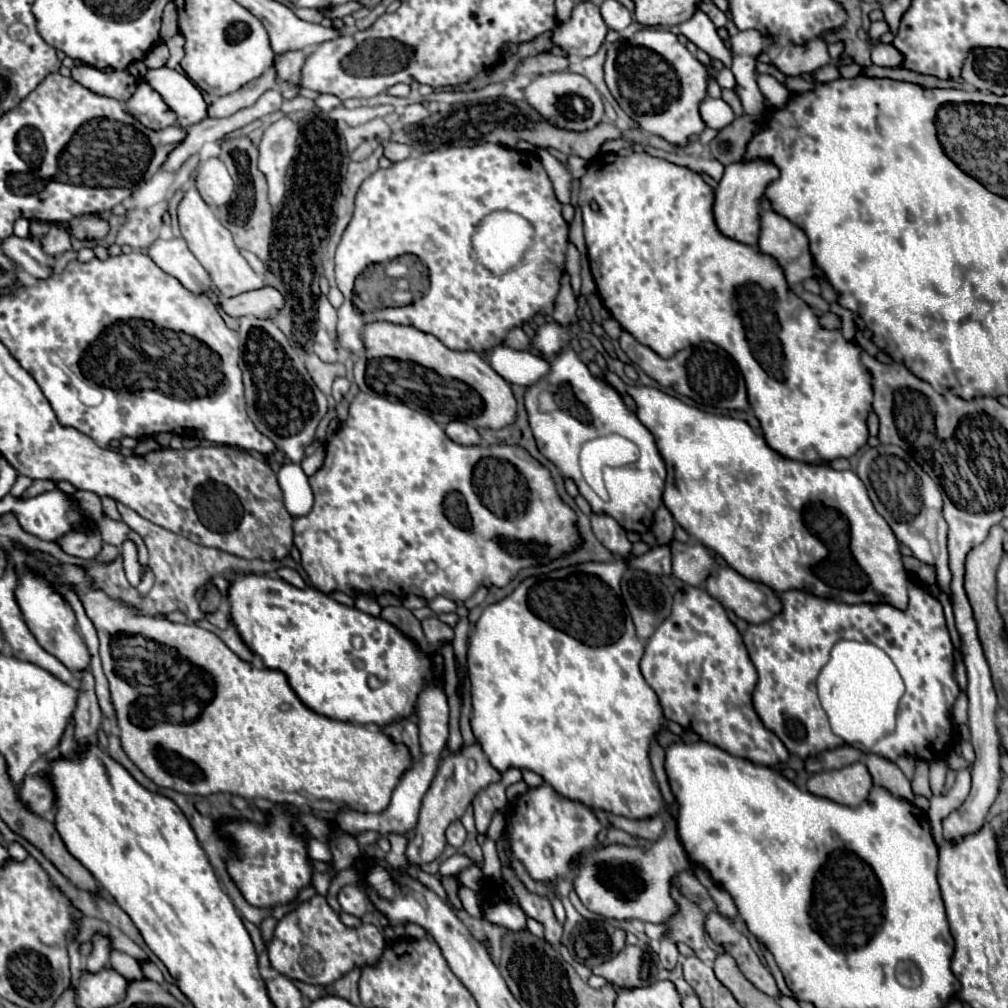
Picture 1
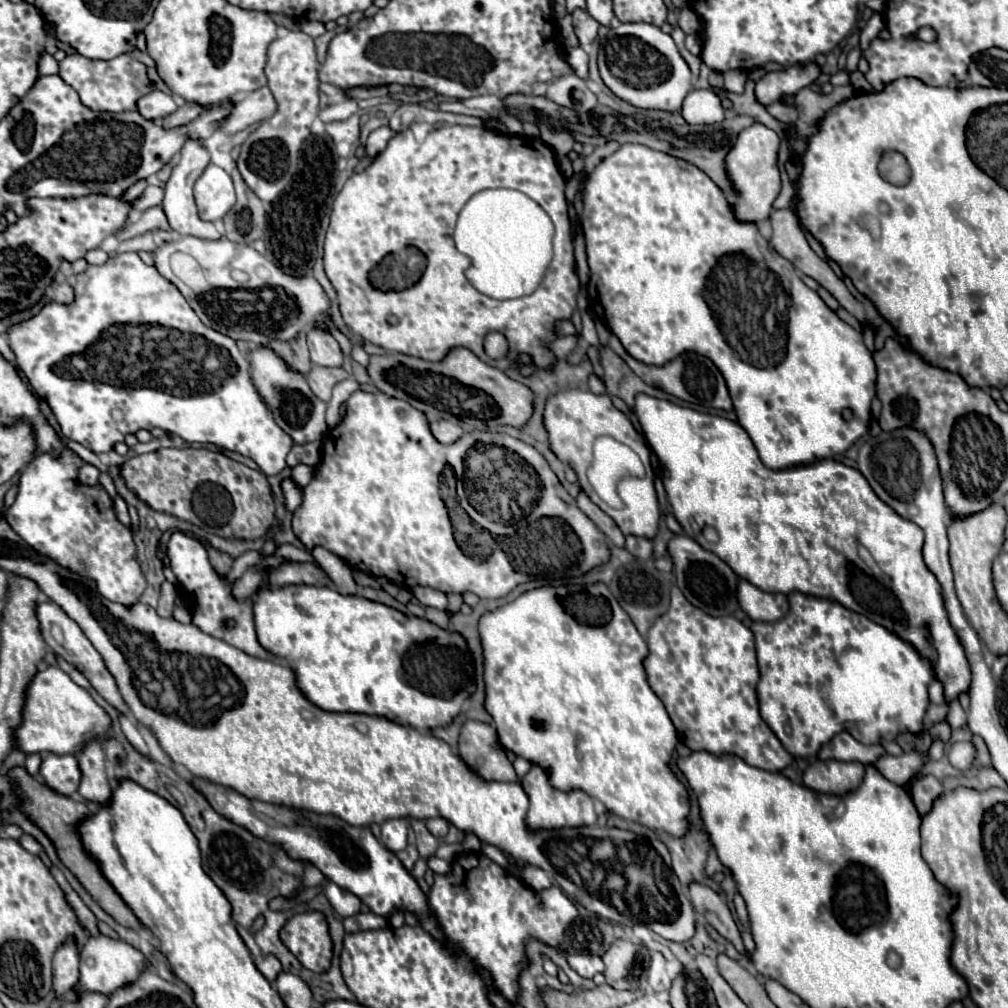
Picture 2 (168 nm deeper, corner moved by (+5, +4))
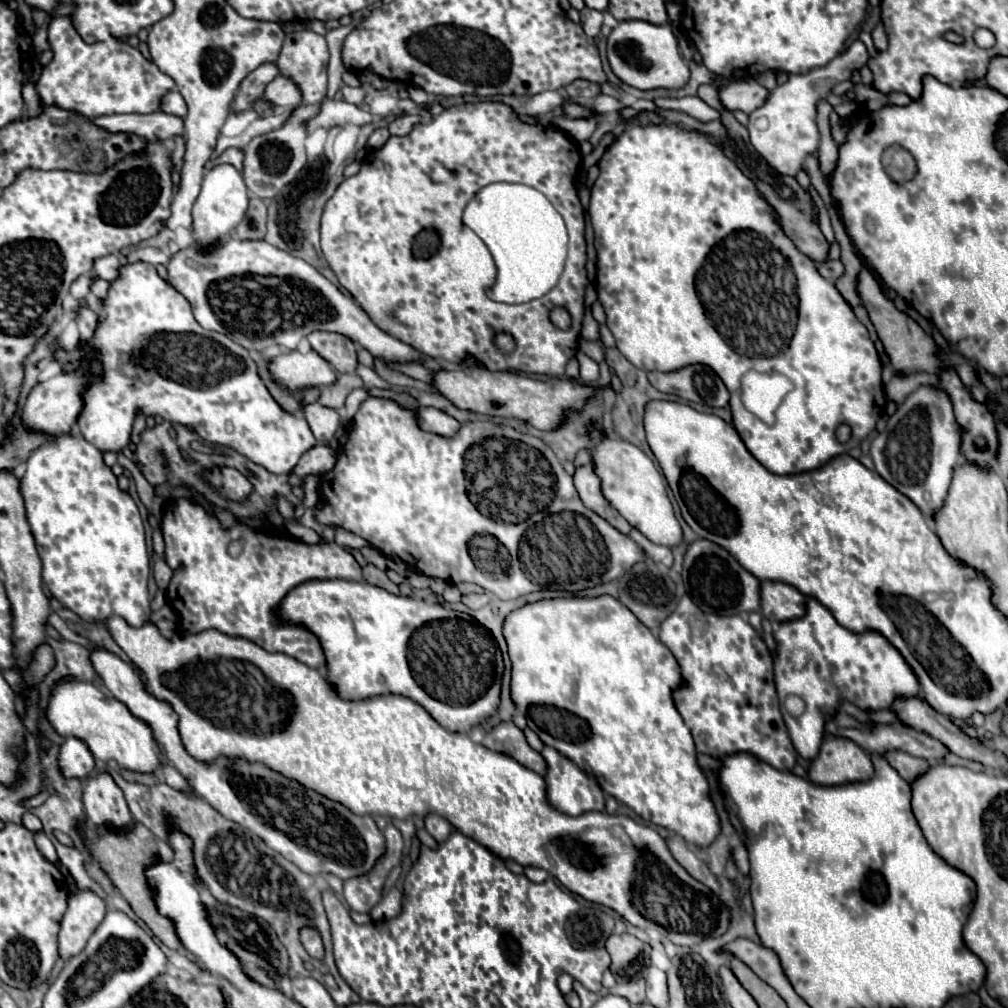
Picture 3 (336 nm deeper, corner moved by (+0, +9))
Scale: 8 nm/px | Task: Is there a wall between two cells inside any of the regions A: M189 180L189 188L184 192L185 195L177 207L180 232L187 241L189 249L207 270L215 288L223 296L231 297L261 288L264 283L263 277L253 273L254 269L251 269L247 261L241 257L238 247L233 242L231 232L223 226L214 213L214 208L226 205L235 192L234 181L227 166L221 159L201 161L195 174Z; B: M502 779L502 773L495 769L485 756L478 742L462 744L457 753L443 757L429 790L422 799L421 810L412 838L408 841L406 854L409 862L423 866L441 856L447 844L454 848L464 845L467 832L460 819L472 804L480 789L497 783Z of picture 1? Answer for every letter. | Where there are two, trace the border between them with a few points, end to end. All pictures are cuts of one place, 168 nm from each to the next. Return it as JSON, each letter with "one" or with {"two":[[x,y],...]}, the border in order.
{"A":{"two":[[193,175],[196,190],[202,199],[213,208]]},"B":{"two":[[459,821],[453,821],[444,830],[444,839],[448,843]]}}

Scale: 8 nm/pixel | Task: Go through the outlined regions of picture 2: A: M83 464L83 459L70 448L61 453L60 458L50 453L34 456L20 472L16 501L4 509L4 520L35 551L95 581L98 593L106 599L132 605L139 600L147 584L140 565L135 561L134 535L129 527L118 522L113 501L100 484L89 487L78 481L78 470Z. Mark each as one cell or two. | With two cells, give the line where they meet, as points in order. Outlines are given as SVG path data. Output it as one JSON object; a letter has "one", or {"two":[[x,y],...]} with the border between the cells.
{"A":"one"}

